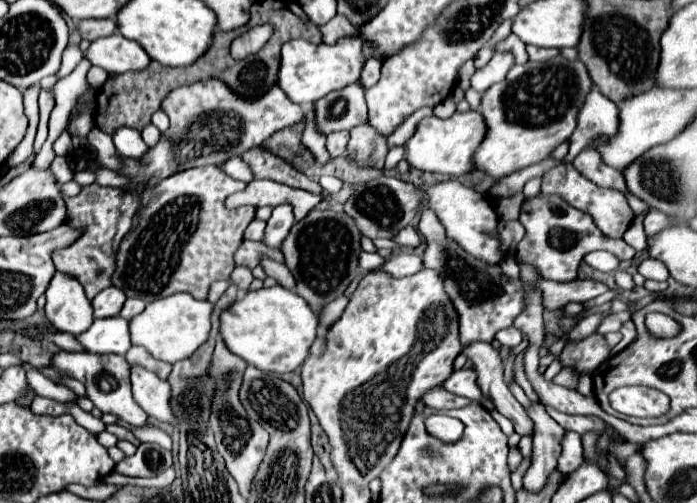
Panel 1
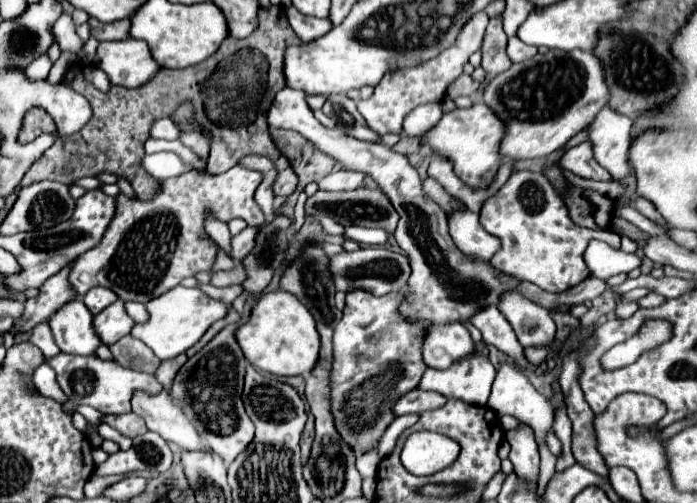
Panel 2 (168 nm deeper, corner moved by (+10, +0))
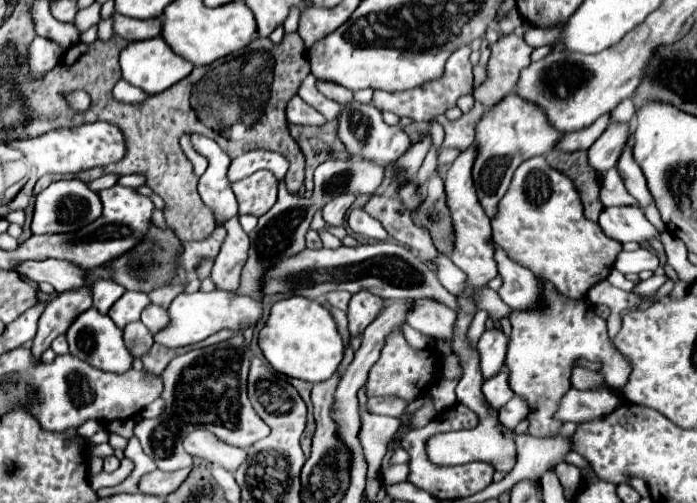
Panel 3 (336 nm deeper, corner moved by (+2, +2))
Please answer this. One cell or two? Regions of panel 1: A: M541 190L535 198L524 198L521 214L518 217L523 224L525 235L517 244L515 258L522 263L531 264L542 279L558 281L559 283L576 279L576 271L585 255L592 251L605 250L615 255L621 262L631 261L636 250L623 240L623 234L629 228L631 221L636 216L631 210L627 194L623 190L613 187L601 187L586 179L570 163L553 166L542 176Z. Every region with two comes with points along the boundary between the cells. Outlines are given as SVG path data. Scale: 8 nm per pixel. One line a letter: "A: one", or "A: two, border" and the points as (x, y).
A: two, border (540, 191), (542, 194), (556, 195), (586, 212), (606, 236), (621, 238)

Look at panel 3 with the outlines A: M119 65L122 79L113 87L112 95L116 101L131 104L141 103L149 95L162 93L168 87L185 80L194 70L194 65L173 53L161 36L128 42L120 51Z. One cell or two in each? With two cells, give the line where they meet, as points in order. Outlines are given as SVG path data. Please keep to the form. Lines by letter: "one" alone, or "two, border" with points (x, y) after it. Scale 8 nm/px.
A: two, border (122, 79), (142, 89), (148, 95)

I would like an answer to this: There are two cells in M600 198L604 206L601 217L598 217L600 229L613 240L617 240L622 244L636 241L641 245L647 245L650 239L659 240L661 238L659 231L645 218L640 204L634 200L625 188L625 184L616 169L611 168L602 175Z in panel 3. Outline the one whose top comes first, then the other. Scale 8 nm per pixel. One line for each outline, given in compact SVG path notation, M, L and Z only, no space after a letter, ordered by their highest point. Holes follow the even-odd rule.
M614 168L609 169L602 175L600 198L604 208L616 206L640 207L640 204L625 188L623 180Z
M607 207L599 218L600 229L613 240L624 244L634 242L647 245L650 239L660 239L659 231L647 221L640 207Z

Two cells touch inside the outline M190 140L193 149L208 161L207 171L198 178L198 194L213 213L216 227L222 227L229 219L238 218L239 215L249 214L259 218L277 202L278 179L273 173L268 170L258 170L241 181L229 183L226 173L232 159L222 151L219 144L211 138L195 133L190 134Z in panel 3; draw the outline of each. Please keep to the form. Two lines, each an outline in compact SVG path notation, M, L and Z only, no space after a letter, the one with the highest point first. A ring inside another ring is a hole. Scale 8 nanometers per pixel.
M193 133L190 140L193 149L208 161L207 171L198 178L198 194L213 213L216 227L222 227L240 215L232 183L226 175L232 159L211 138Z
M258 170L232 183L232 190L237 200L238 213L259 218L277 202L278 179L268 170Z

